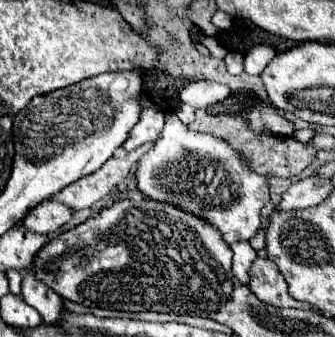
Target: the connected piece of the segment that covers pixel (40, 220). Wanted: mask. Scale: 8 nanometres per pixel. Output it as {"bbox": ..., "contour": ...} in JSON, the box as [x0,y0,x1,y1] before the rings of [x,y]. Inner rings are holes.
{"bbox":[20,200,72,234],"contour":[[[44,200],[44,204],[38,204],[36,208],[32,208],[32,212],[28,212],[28,216],[24,216],[20,228],[36,234],[50,234],[56,232],[60,226],[64,226],[70,218],[72,212],[68,206]]]}

